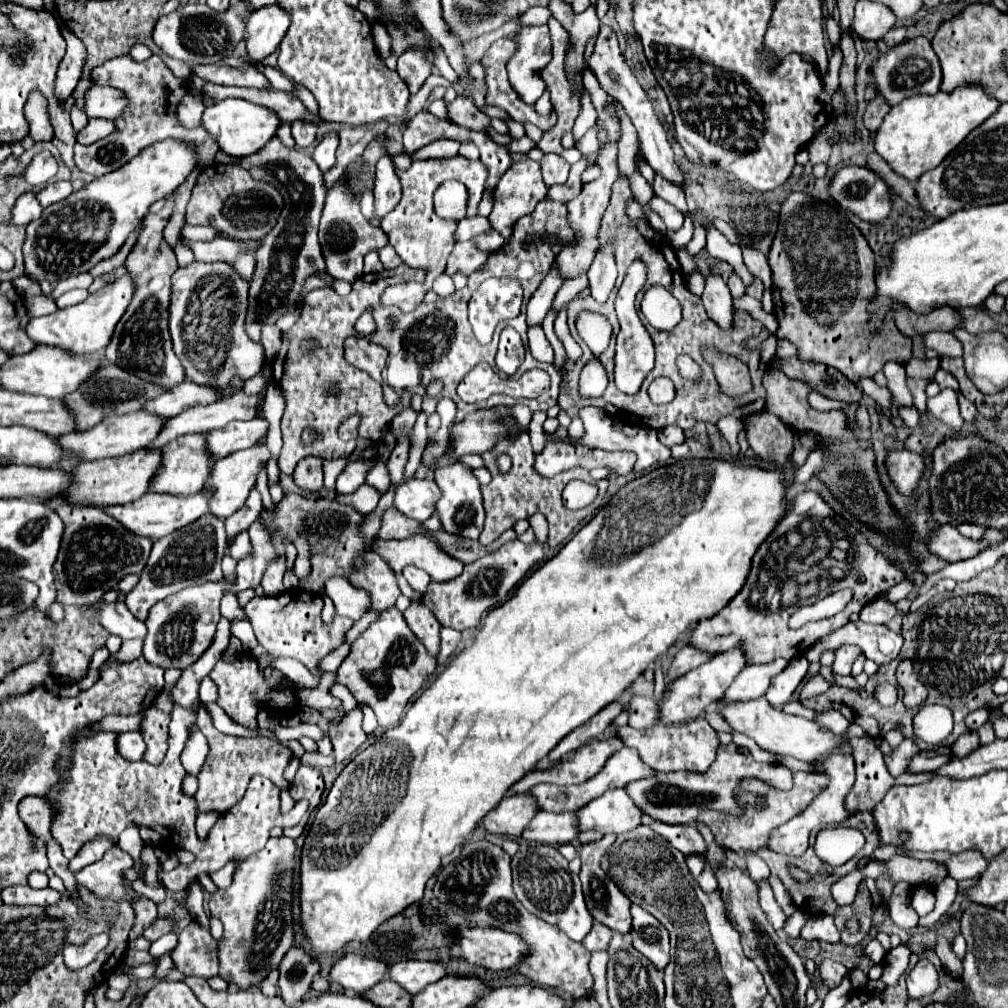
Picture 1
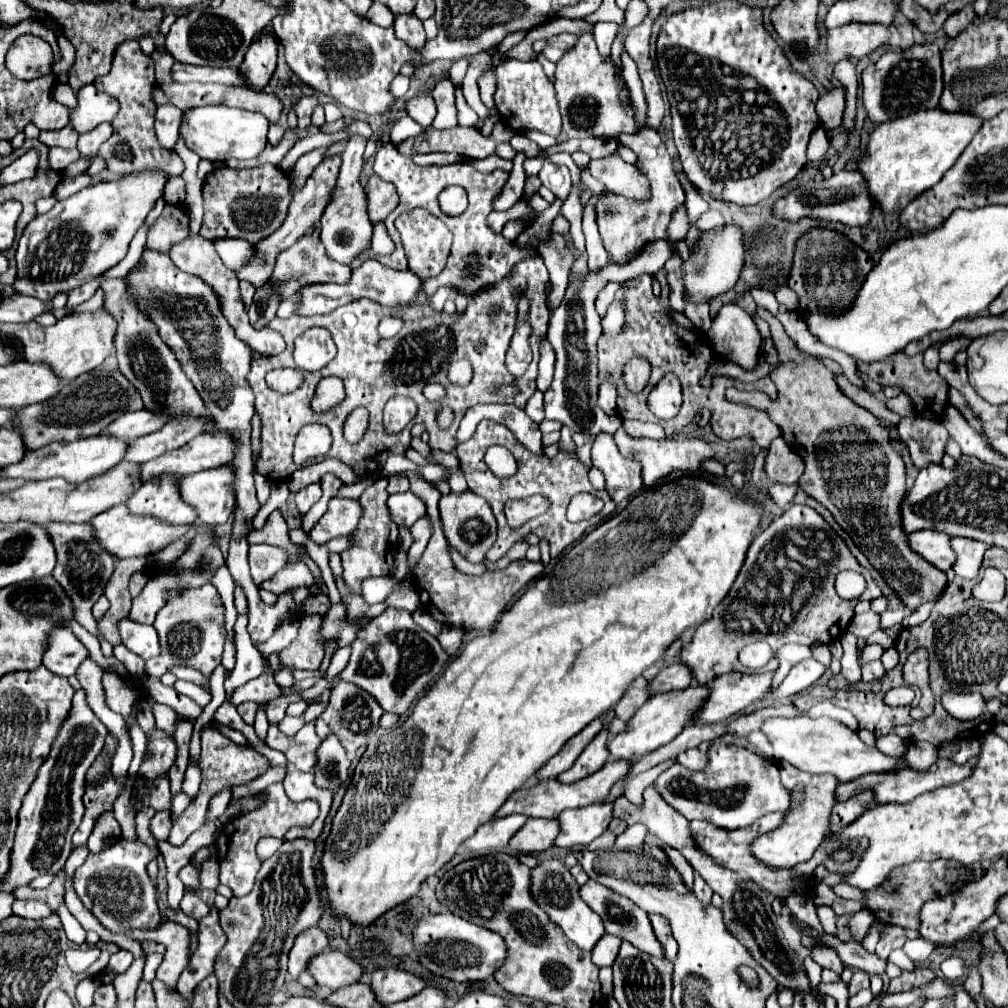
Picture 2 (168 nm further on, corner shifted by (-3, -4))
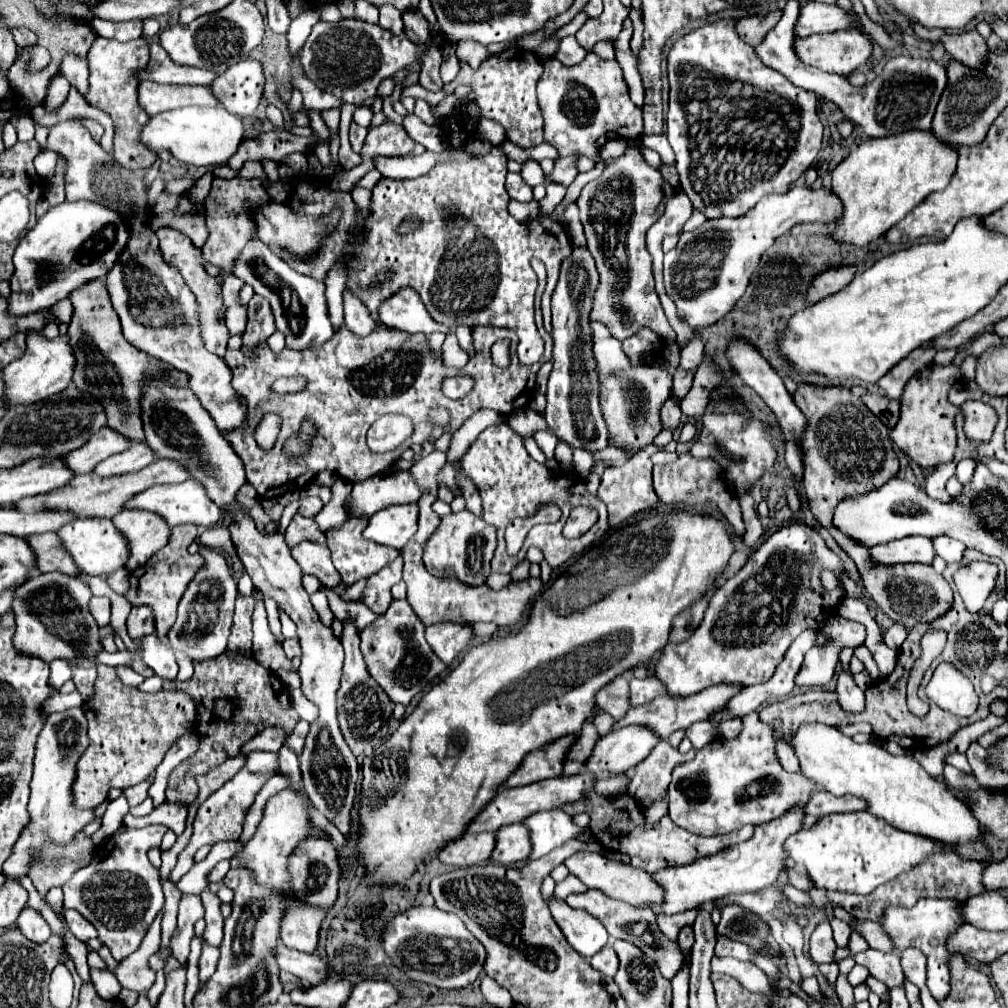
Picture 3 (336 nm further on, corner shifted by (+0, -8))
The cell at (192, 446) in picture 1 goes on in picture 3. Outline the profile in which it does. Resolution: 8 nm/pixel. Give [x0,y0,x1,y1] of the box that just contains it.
[112,510,170,570]

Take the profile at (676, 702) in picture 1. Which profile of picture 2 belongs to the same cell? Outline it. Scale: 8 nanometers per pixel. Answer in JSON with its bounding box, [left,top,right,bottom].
[607,686,707,760]

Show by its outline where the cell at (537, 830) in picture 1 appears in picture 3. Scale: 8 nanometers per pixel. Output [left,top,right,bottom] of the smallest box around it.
[492,824,530,866]

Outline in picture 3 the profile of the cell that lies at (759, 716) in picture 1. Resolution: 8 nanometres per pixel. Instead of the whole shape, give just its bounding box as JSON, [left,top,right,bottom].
[788,722,990,862]

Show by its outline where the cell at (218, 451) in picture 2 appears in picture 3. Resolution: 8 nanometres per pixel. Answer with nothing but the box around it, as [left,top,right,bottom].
[16,458,190,518]

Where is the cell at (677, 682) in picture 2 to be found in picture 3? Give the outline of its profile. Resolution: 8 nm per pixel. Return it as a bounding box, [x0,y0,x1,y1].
[630,676,666,706]

